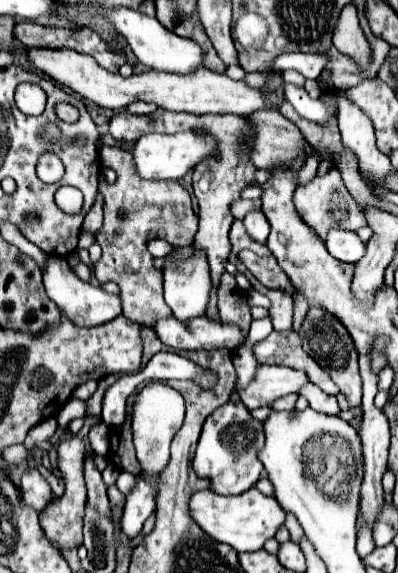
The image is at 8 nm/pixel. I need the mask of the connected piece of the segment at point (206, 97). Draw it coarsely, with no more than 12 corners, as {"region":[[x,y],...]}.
{"region":[[71,49],[29,61],[89,103],[193,115],[271,109],[261,89],[197,67],[121,77]]}

